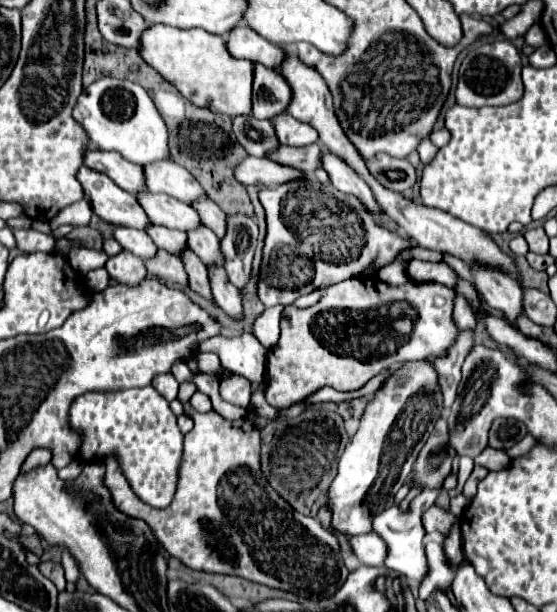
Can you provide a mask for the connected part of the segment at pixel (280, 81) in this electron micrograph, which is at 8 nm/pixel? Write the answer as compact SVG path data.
M255 64L255 80L253 80L253 110L251 116L273 120L283 114L291 104L291 86L283 78L279 70L265 68L263 64Z

